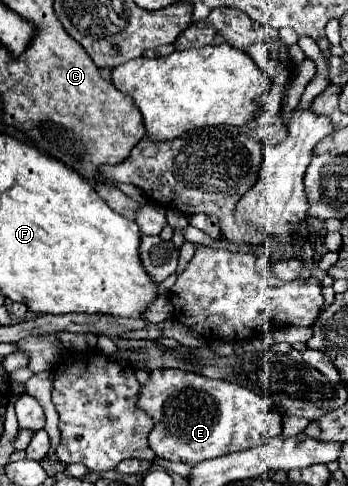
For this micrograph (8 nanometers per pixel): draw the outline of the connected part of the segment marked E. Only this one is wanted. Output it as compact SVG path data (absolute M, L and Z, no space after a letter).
M153 370L141 386L137 406L149 414L153 428L151 450L165 460L199 464L209 458L233 454L263 444L267 436L281 434L281 414L255 392L223 380L209 380L183 370Z

